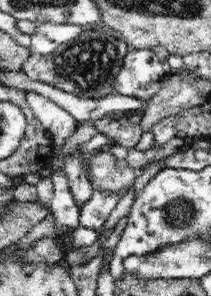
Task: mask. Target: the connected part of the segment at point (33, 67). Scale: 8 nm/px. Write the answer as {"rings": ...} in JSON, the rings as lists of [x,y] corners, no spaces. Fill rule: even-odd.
{"rings":[[[83,30],[48,55],[33,53],[22,64],[22,72],[33,81],[41,81],[81,99],[100,99],[116,93],[113,85],[129,49],[129,45],[113,32]]]}

